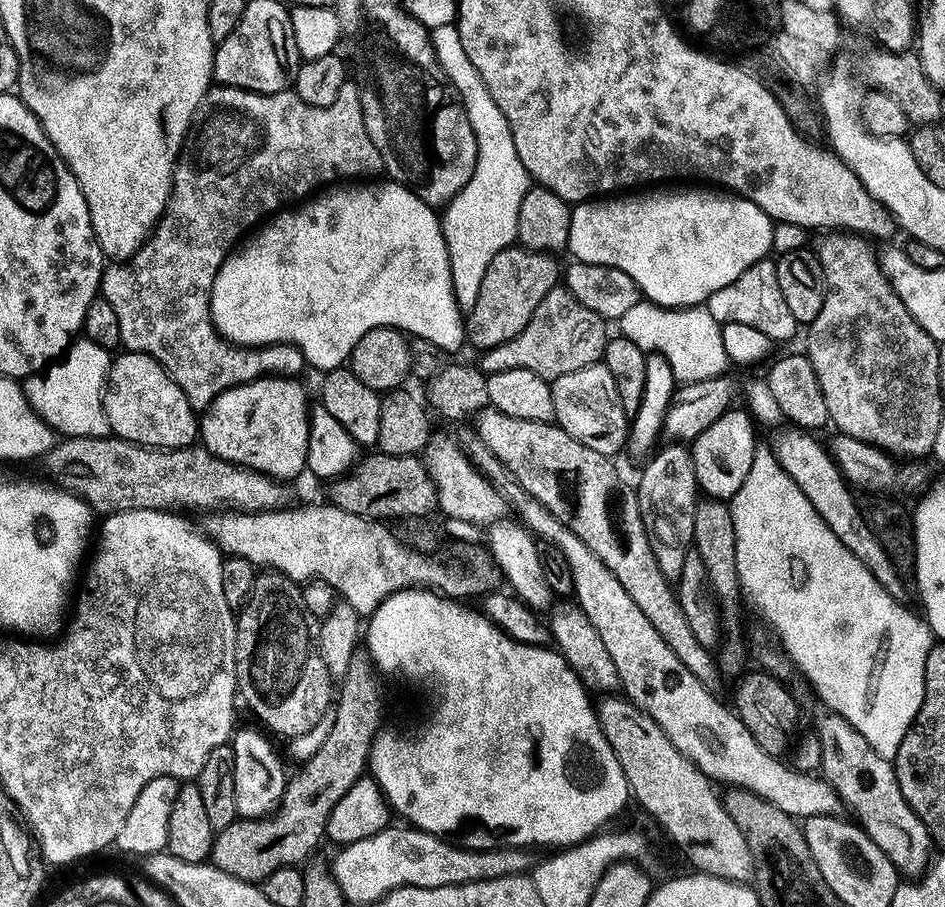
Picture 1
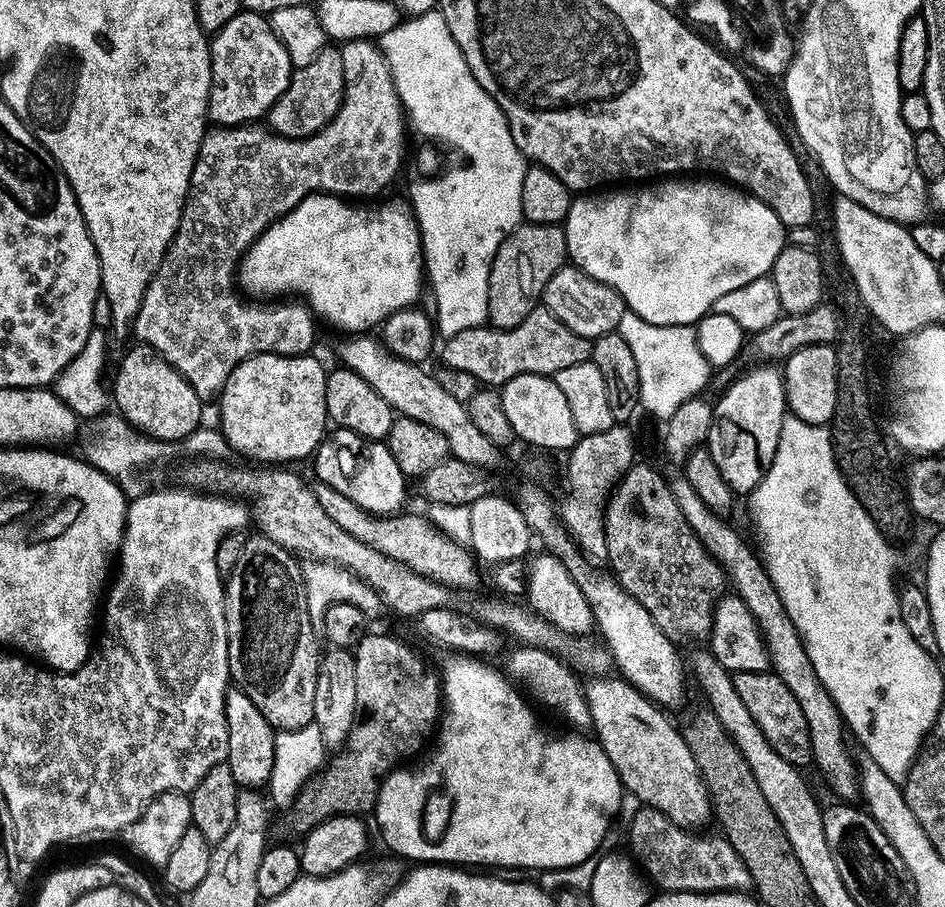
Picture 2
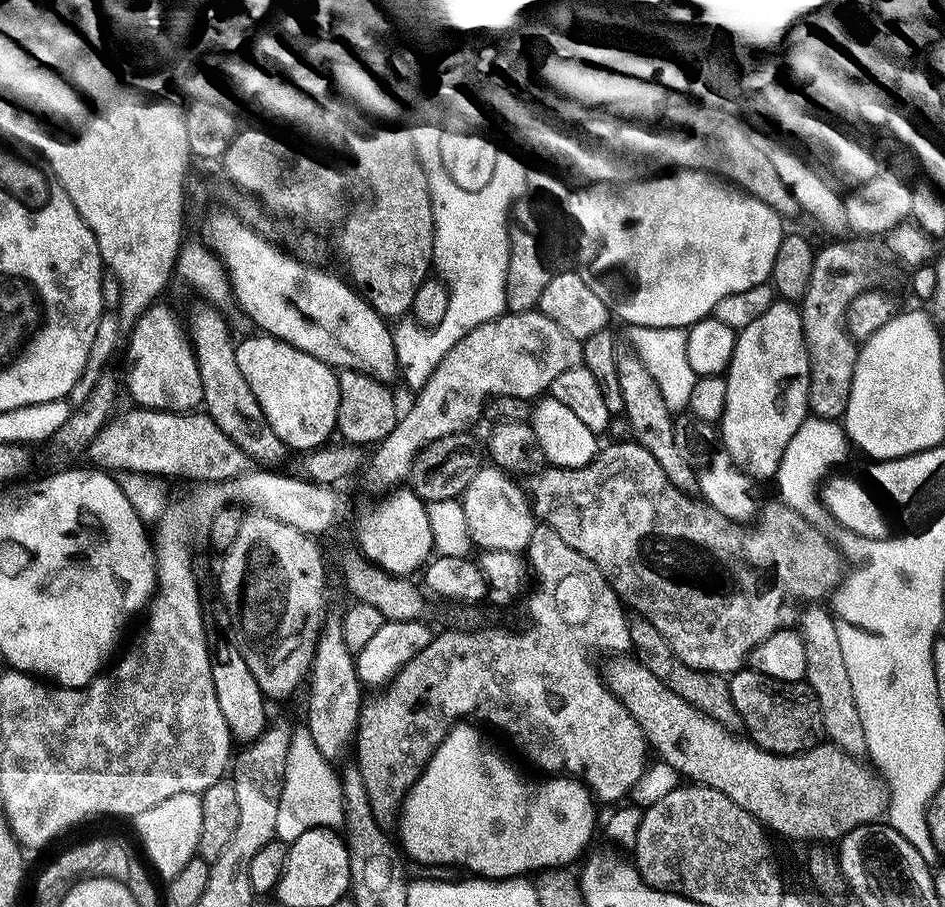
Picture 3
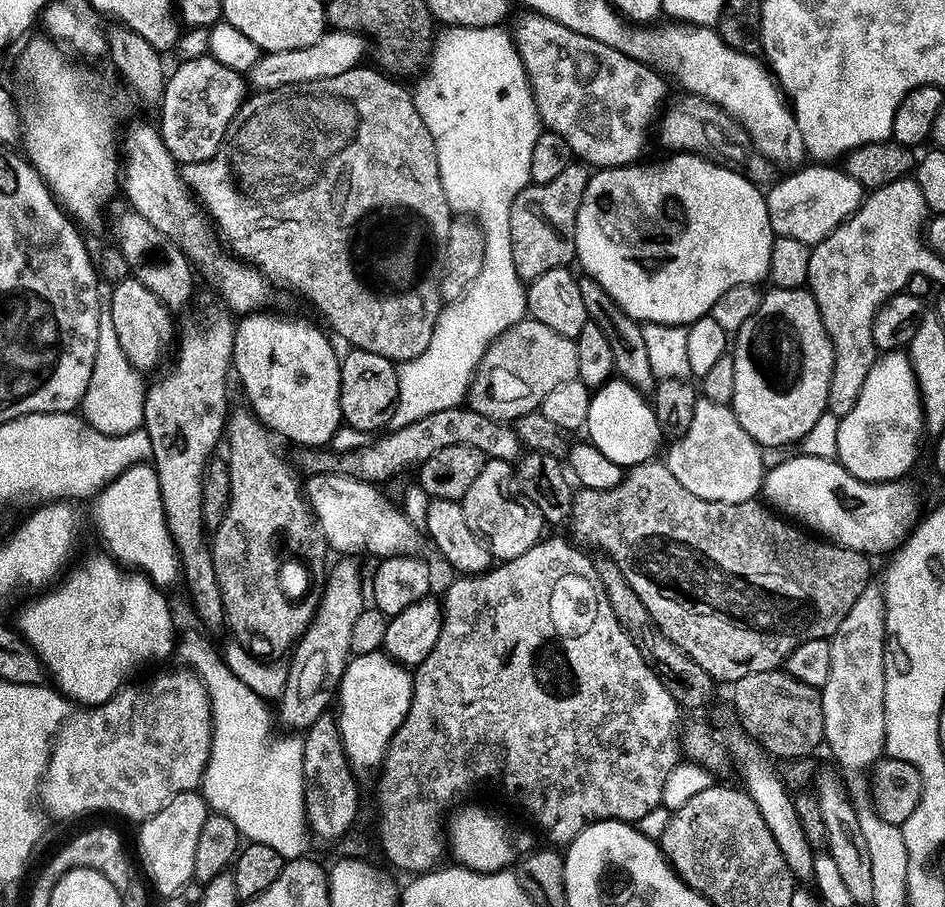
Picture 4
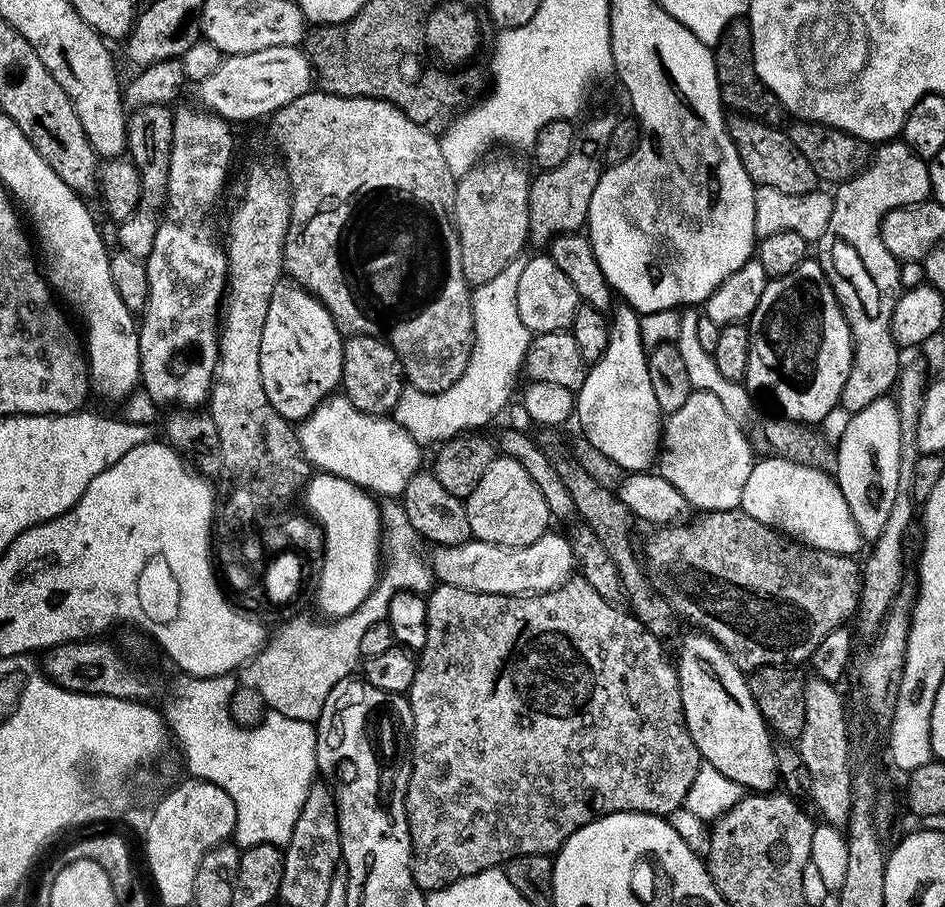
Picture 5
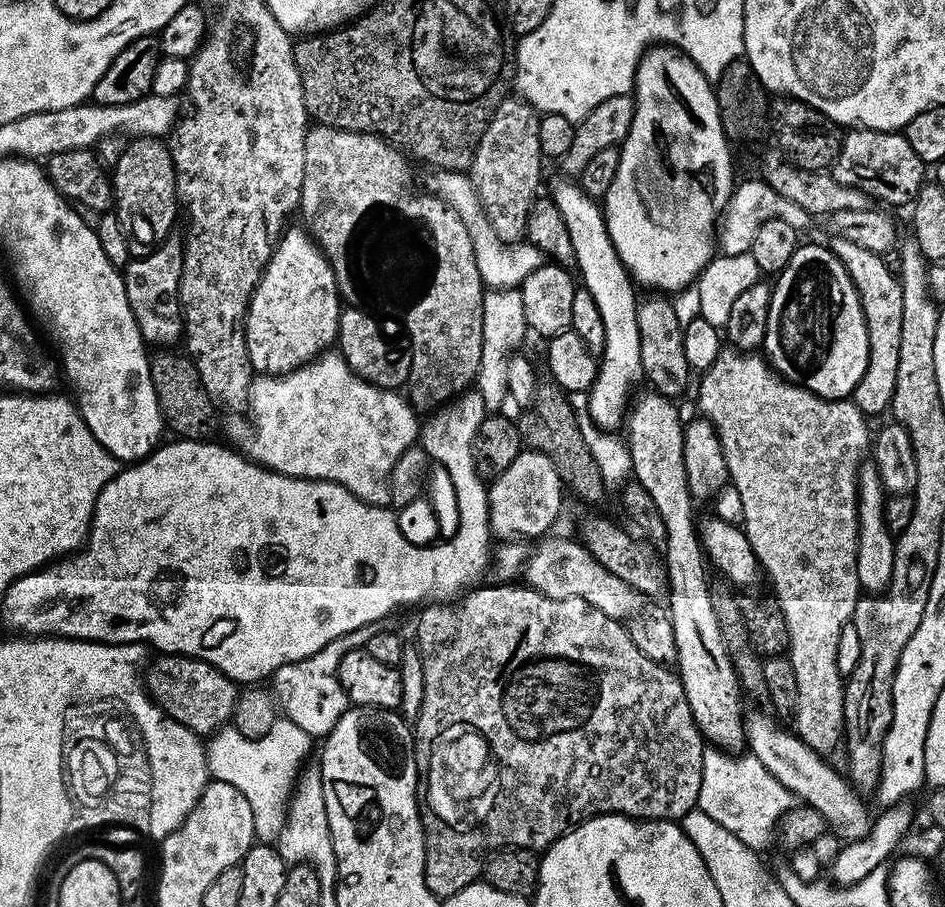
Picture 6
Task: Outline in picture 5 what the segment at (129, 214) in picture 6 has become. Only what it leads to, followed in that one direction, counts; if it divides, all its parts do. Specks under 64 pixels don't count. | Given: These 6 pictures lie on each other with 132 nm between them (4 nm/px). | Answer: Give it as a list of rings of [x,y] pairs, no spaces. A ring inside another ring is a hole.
[[[146,104],[142,108],[132,110],[126,120],[128,130],[126,152],[130,157],[131,164],[137,168],[143,196],[136,211],[119,225],[118,248],[119,251],[132,255],[143,262],[147,261],[150,250],[154,246],[154,234],[158,223],[156,201],[159,199],[161,201],[168,191],[170,150],[174,138],[173,115],[171,107],[162,104]]]

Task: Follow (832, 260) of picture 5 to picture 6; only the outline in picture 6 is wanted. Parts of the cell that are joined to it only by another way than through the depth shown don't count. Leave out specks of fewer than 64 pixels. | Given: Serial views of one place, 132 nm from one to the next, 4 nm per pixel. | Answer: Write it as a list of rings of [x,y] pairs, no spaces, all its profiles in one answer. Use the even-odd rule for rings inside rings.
[[[869,128],[849,131],[843,137],[840,154],[831,169],[832,177],[840,184],[849,184],[867,192],[869,197],[888,204],[911,205],[926,183],[926,166],[900,132],[875,132]],[[876,258],[869,268],[851,267],[849,272],[854,286],[858,290],[858,298],[862,302],[862,314],[866,318],[866,330],[868,331],[868,361],[866,362],[866,374],[862,374],[862,382],[852,391],[851,401],[858,406],[858,410],[865,417],[873,418],[879,412],[887,413],[892,407],[894,398],[894,386],[898,382],[898,353],[902,338],[902,286],[897,273],[885,264],[883,259]]]

